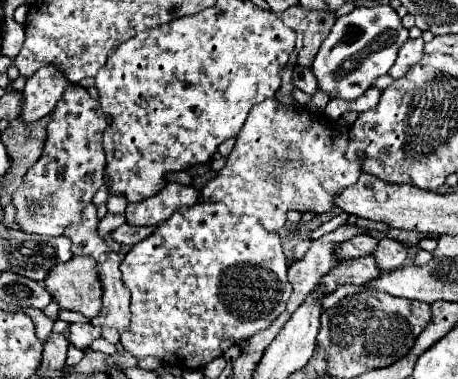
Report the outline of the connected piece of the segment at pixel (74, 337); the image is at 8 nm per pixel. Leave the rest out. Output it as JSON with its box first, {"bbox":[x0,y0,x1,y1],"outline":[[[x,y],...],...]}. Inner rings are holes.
{"bbox":[69,324,101,350],"outline":[[[71,324],[69,326],[69,344],[83,350],[87,348],[93,340],[97,340],[101,336],[101,328],[97,326],[91,326],[91,324]]]}

